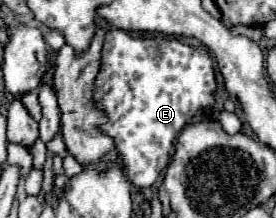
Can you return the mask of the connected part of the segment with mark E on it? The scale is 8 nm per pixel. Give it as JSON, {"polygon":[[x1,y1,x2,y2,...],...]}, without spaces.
{"polygon":[[121,29,107,31,91,93,95,109,107,115,101,133,115,141,121,167,135,187,155,185,185,125,215,107,215,91,215,65,207,47,191,47,169,35,133,37]]}

